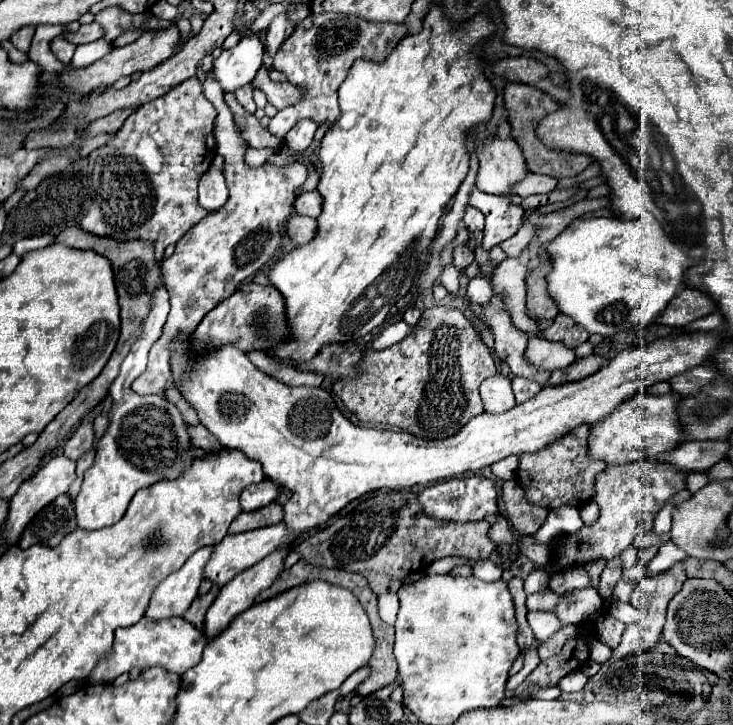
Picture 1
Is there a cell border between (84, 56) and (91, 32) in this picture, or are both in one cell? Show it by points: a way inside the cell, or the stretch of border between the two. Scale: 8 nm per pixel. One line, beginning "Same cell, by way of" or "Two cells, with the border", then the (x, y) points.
Two cells, with the border (77, 46), (92, 41), (97, 41), (98, 39), (103, 38)

